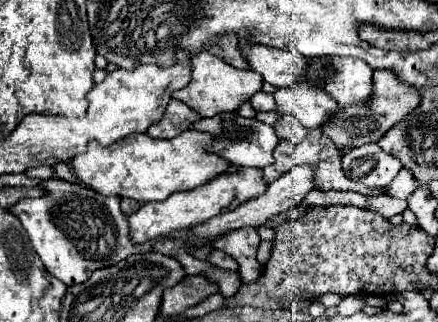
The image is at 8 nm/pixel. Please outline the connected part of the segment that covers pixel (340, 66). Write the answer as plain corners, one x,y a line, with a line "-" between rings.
325,58
329,66
335,70
335,76
325,82
325,92
341,106
357,106
367,104
373,94
373,70
367,62
357,58

